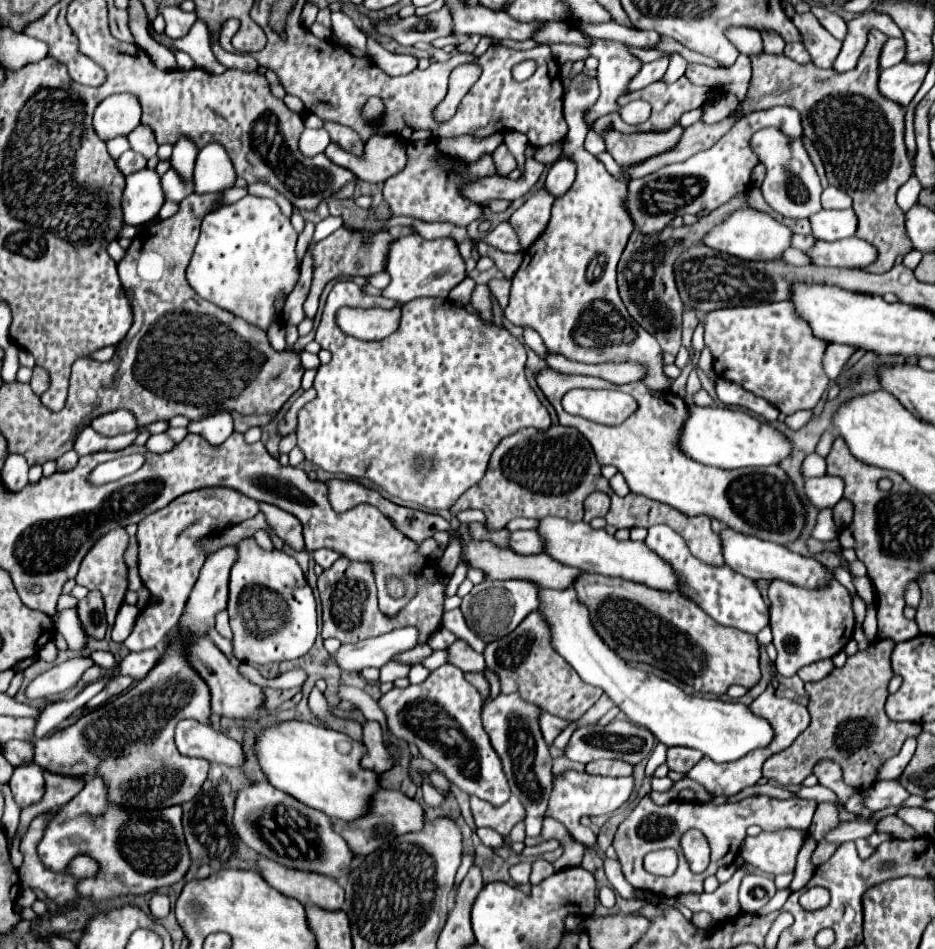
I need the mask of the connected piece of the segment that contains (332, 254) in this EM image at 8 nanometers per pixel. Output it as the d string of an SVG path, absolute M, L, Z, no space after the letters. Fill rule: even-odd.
M345 226L335 230L325 240L317 242L311 248L311 254L313 254L313 260L315 260L315 272L313 272L313 286L311 286L311 292L309 292L307 302L305 302L305 316L307 318L315 318L319 296L321 296L321 292L327 286L329 280L339 278L339 276L363 276L363 278L369 278L373 274L383 272L385 270L387 252L389 252L389 244L393 244L393 238L391 238L389 232L377 232L367 240L365 238L365 230L351 232Z

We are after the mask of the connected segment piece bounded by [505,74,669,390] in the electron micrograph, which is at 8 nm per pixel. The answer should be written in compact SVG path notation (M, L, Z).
M577 74L571 82L571 88L563 102L563 114L565 122L569 126L569 132L563 140L565 154L577 162L577 178L569 192L555 200L551 210L551 220L545 228L545 232L531 244L529 250L525 250L523 262L519 270L515 272L511 280L511 296L509 306L505 308L505 318L511 320L517 326L531 326L539 332L543 338L547 350L555 354L563 354L565 358L573 362L583 364L601 364L601 362L643 362L649 368L649 376L643 380L653 390L667 390L669 380L665 378L661 366L661 348L657 340L645 332L625 310L619 292L617 292L617 280L615 280L615 268L617 262L625 250L625 244L633 232L633 222L625 210L625 196L627 196L627 184L621 180L615 180L605 166L587 150L583 150L583 140L587 134L587 124L583 120L583 112L587 106L591 106L599 98L597 80L589 78L585 74Z

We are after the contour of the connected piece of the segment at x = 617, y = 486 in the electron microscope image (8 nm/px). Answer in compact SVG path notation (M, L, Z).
M615 474L609 482L611 482L611 488L613 488L613 492L615 492L617 496L627 496L627 494L629 494L627 482L625 482L625 478L623 478L621 474Z

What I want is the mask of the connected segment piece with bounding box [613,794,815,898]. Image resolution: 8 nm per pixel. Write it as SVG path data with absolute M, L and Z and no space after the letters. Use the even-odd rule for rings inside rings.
M763 794L747 796L741 802L719 804L719 806L699 804L699 802L683 802L683 800L669 802L667 806L657 806L649 796L645 796L629 812L629 816L619 824L615 838L613 838L613 848L617 852L617 860L623 866L625 880L631 886L641 888L641 890L651 890L651 892L667 896L667 898L677 898L677 896L689 894L689 892L703 892L703 880L707 876L713 876L725 864L725 856L729 856L727 864L731 864L733 858L737 858L739 846L745 838L745 830L751 824L759 824L761 830L767 830L767 832L775 832L781 828L809 830L813 812L815 812L815 800L801 800L801 798L777 800L777 798L769 798ZM689 828L705 828L705 838L711 844L711 864L701 874L693 874L689 870L689 864L681 852L679 840ZM731 844L733 844L733 848L731 848ZM661 848L673 848L679 854L677 872L673 876L667 876L667 878L653 876L653 874L643 870L643 856L649 854L651 850L661 850Z

